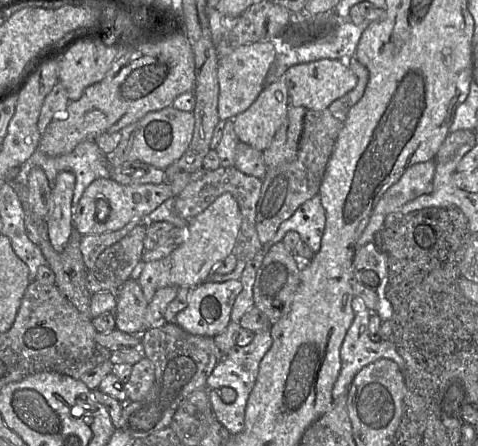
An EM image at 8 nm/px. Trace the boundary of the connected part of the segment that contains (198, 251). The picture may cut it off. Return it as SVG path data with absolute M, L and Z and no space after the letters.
M223 193L203 212L188 221L183 243L167 257L141 263L133 277L141 286L145 299L150 303L160 288L176 286L191 289L205 282L215 266L233 252L240 227L238 203L232 194Z

